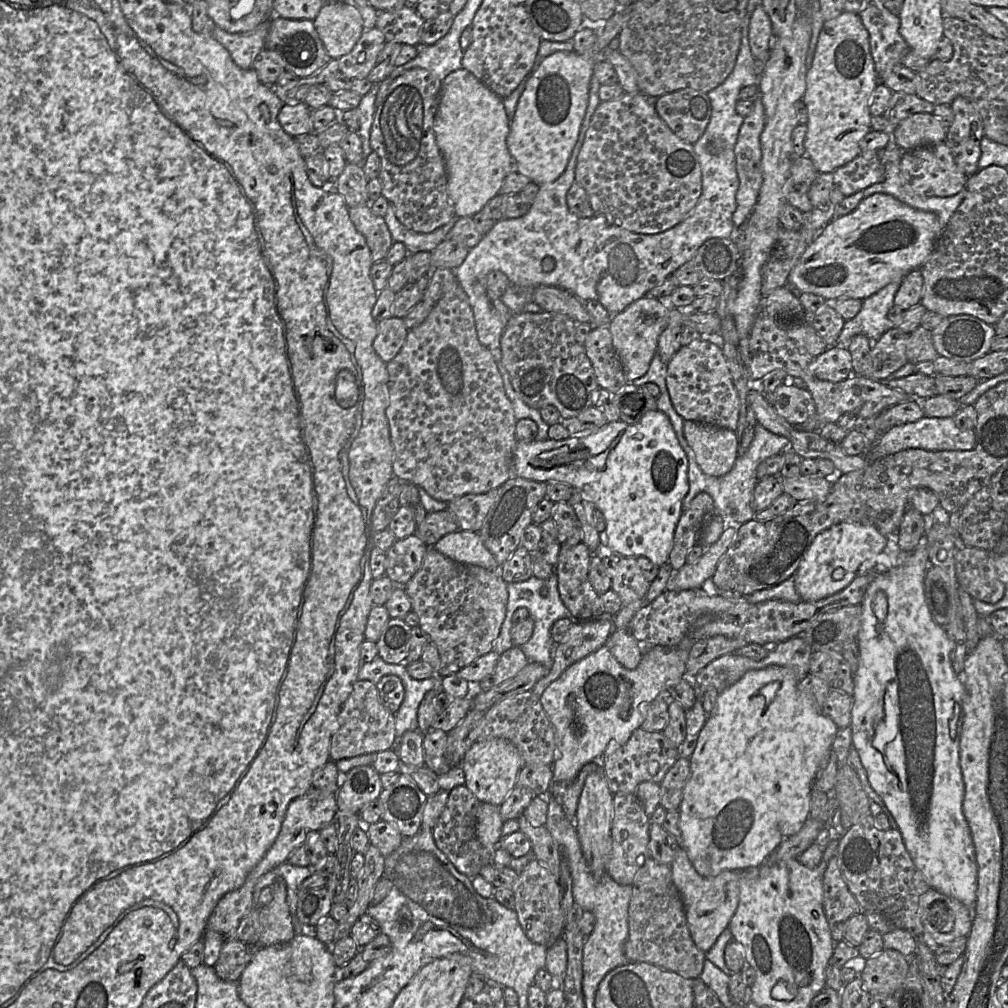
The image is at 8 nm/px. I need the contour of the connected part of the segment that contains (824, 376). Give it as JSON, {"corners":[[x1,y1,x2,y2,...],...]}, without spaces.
{"corners":[[830,346,810,363,810,372,818,379,837,383,854,375,847,347]]}

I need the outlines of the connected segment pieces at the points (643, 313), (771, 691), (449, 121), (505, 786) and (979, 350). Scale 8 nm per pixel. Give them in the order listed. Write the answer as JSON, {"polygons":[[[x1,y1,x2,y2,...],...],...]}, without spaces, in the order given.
{"polygons":[[[643,297,631,303,623,311,612,314,609,329,627,382,631,383,647,373,653,356,658,352,659,336,669,323,671,308,670,304,655,297]],[[788,667,750,670,719,693,715,709,700,731,689,759,690,776,679,807,679,828,681,846,703,877,762,865,810,817,813,784,839,728,815,707,809,696,798,690,798,683,794,671]],[[460,68,442,81,433,129,446,165,448,197,456,216,472,217,500,193,515,162,507,146,510,125,503,99,468,70]],[[503,738,476,741,466,752,460,766,465,773,465,786,480,802,501,806,514,787,523,767,523,759,517,748]],[[967,314,946,317,931,332,939,355,965,363,990,352,997,334,993,325]]]}

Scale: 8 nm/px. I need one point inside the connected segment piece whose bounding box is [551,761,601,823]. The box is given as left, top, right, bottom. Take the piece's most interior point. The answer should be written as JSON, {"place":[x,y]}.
{"place":[568,795]}

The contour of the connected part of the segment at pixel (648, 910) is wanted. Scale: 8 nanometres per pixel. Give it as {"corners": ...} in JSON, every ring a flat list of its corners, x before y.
{"corners":[[648,857,638,870,632,883,628,927,624,954,630,962,651,963,688,979,700,977,706,952,700,950,691,937,684,904,669,865]]}

